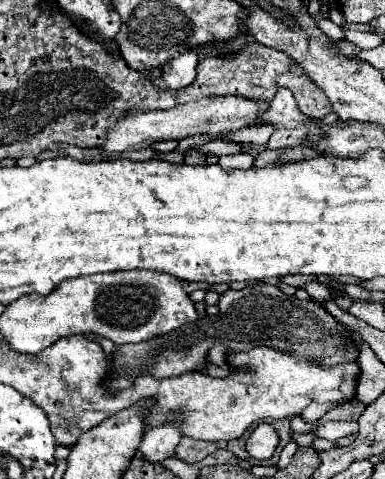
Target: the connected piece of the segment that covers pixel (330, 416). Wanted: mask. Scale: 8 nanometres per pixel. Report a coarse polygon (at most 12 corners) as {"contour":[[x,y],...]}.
{"contour":[[357,399],[338,405],[314,424],[357,421],[366,406]]}

